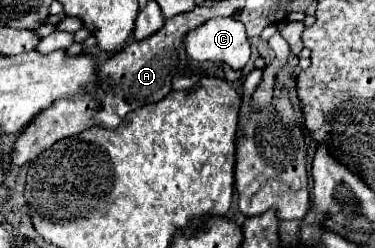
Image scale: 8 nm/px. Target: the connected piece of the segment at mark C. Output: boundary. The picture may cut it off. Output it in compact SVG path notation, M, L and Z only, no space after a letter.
M218 17L186 35L186 51L194 61L220 61L238 71L250 59L250 41L240 21Z

